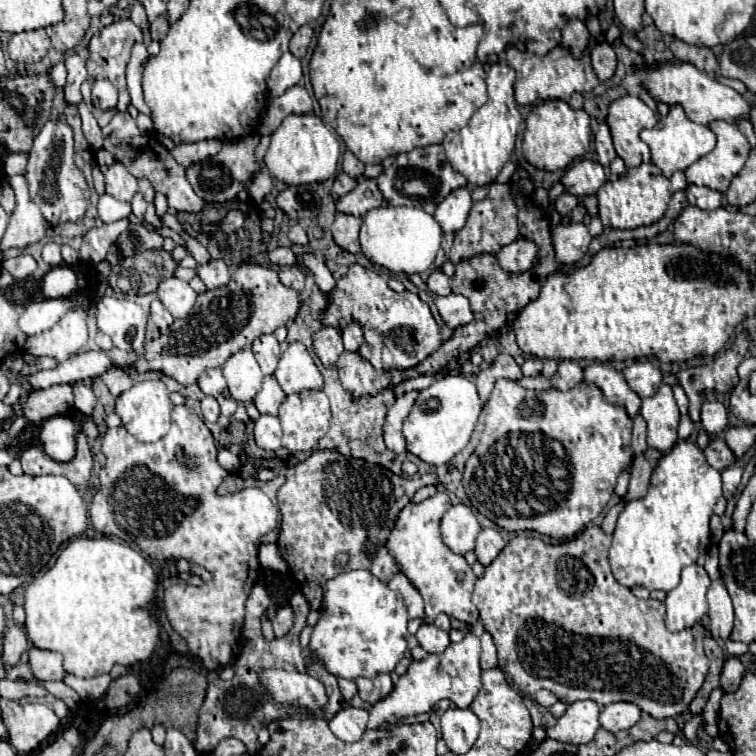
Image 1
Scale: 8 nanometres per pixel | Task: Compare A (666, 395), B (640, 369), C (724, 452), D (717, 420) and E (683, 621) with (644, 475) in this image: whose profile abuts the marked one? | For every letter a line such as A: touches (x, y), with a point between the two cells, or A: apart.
A: touches (655, 449)
B: apart
C: apart
D: apart
E: apart

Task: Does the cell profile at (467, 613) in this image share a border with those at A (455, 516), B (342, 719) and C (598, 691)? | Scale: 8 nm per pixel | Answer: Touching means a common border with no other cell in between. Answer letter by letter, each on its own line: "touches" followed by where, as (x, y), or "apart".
A: touches (442, 537)
B: apart
C: touches (472, 601)

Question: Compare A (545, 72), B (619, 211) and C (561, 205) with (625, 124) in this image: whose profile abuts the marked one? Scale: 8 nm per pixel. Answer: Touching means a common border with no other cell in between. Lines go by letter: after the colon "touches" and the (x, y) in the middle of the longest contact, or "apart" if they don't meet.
A: apart
B: touches (640, 164)
C: apart

